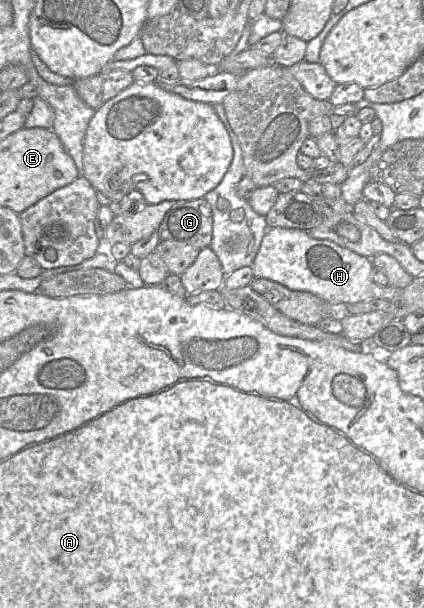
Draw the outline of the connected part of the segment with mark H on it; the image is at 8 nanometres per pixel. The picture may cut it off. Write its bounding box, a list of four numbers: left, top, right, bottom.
[251,227,401,304]

